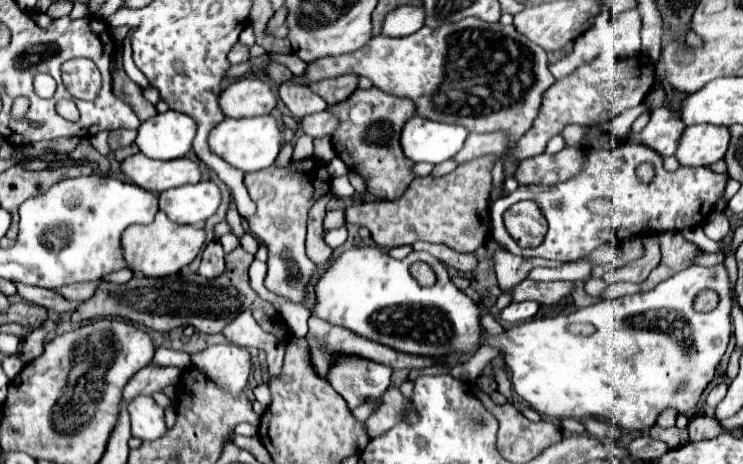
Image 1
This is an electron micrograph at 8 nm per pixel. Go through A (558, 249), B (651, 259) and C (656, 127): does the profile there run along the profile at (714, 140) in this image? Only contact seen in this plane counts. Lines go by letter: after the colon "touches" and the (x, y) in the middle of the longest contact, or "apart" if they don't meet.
A: touches (694, 166)
B: apart
C: touches (678, 141)

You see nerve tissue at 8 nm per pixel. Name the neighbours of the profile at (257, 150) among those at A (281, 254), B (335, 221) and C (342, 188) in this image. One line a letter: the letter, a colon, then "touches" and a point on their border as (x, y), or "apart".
A: touches (260, 169)
B: apart
C: apart

